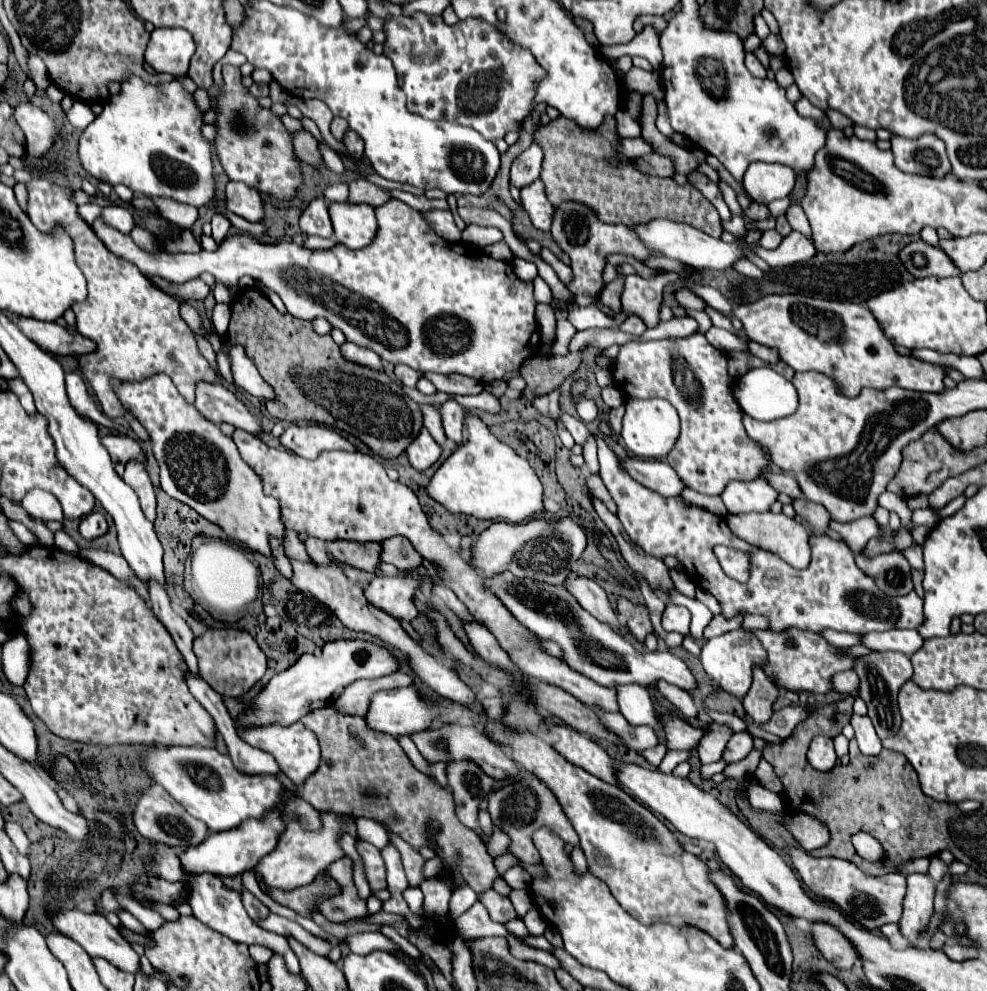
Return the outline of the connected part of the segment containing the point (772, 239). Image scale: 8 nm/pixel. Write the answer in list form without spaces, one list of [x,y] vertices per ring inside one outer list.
[[[776,229],[764,231],[760,240],[760,246],[773,250],[777,248],[783,240],[783,237],[779,234]]]

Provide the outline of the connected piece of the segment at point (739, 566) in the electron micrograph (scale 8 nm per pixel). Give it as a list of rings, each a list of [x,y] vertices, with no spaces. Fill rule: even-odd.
[[[715,546],[713,552],[727,576],[735,578],[737,582],[749,580],[749,574],[751,574],[751,554],[749,552],[735,550],[729,546]]]

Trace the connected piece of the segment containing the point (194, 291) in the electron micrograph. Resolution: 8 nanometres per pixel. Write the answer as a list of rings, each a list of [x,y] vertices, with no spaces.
[[[195,278],[195,280],[189,280],[185,284],[177,284],[175,286],[177,294],[183,298],[183,300],[203,300],[207,294],[209,294],[209,286],[201,280],[201,278]]]

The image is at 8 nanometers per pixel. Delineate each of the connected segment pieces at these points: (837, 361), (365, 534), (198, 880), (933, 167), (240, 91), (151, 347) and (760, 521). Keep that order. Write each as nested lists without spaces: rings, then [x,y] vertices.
[[[773,294],[763,296],[757,302],[741,304],[733,308],[733,316],[743,322],[743,328],[749,340],[755,340],[763,346],[775,348],[783,362],[787,362],[793,370],[817,370],[833,376],[833,380],[845,390],[847,396],[857,396],[861,388],[891,388],[901,386],[917,392],[941,392],[943,386],[943,368],[935,364],[925,364],[913,356],[899,354],[891,342],[885,338],[883,330],[877,326],[877,320],[865,306],[857,306],[853,302],[829,302],[821,298],[809,298],[799,294]]]
[[[235,430],[233,442],[237,444],[241,458],[249,462],[253,470],[257,470],[265,494],[279,500],[281,516],[285,518],[287,528],[295,532],[307,532],[309,536],[321,540],[385,542],[393,536],[409,538],[425,560],[439,566],[443,584],[457,594],[457,598],[467,606],[477,622],[489,628],[489,632],[509,654],[511,662],[523,674],[559,686],[579,698],[583,704],[597,702],[597,706],[601,706],[603,710],[617,710],[615,690],[599,686],[583,674],[571,670],[563,660],[547,654],[541,648],[539,638],[529,632],[517,618],[513,618],[513,614],[509,614],[497,594],[485,586],[483,574],[479,570],[473,570],[463,560],[459,550],[451,548],[441,534],[433,532],[415,492],[401,482],[393,482],[375,456],[365,452],[321,452],[317,460],[305,460],[287,450],[269,448],[257,436],[245,430]]]
[[[201,874],[201,876],[191,876],[189,878],[189,896],[187,896],[187,902],[189,906],[193,908],[193,916],[197,920],[201,920],[203,924],[207,924],[209,928],[229,936],[231,940],[239,942],[239,944],[259,944],[259,946],[265,946],[269,948],[273,954],[279,954],[285,958],[285,966],[291,974],[299,974],[299,962],[297,962],[297,956],[293,954],[293,950],[289,948],[289,942],[285,936],[281,934],[275,934],[275,932],[269,932],[261,926],[257,926],[249,914],[245,912],[243,908],[243,902],[241,902],[241,894],[231,890],[229,886],[223,884],[223,880],[219,876],[213,876],[213,874]]]
[[[925,134],[917,140],[905,140],[901,136],[891,138],[891,150],[899,170],[909,174],[945,178],[951,172],[951,164],[945,152],[945,144],[935,136]]]
[[[223,66],[223,82],[223,94],[215,102],[215,110],[219,112],[215,120],[219,126],[215,150],[225,174],[231,180],[243,180],[259,192],[273,194],[279,200],[291,198],[301,184],[297,156],[291,144],[291,132],[285,130],[279,116],[273,112],[263,112],[251,92],[243,88],[241,72],[237,66]]]
[[[33,178],[27,182],[27,192],[27,216],[31,222],[41,232],[49,232],[55,224],[61,224],[75,242],[75,260],[89,290],[87,300],[73,306],[77,316],[77,332],[97,344],[93,352],[79,356],[79,370],[93,388],[103,412],[109,418],[131,416],[113,392],[111,380],[141,382],[161,372],[173,378],[187,404],[195,404],[197,382],[217,384],[217,372],[199,354],[193,332],[179,314],[177,300],[159,290],[147,276],[141,274],[141,270],[137,270],[137,266],[107,250],[91,226],[79,216],[77,204],[73,202],[75,188],[53,184],[47,178]]]
[[[763,512],[763,514],[727,514],[727,524],[733,530],[733,534],[737,534],[739,538],[743,538],[745,542],[765,548],[769,552],[779,550],[781,558],[791,564],[793,568],[807,568],[809,560],[811,560],[811,550],[809,550],[809,530],[805,526],[801,526],[799,522],[795,522],[793,518],[785,516],[785,514],[773,514],[773,512]]]

